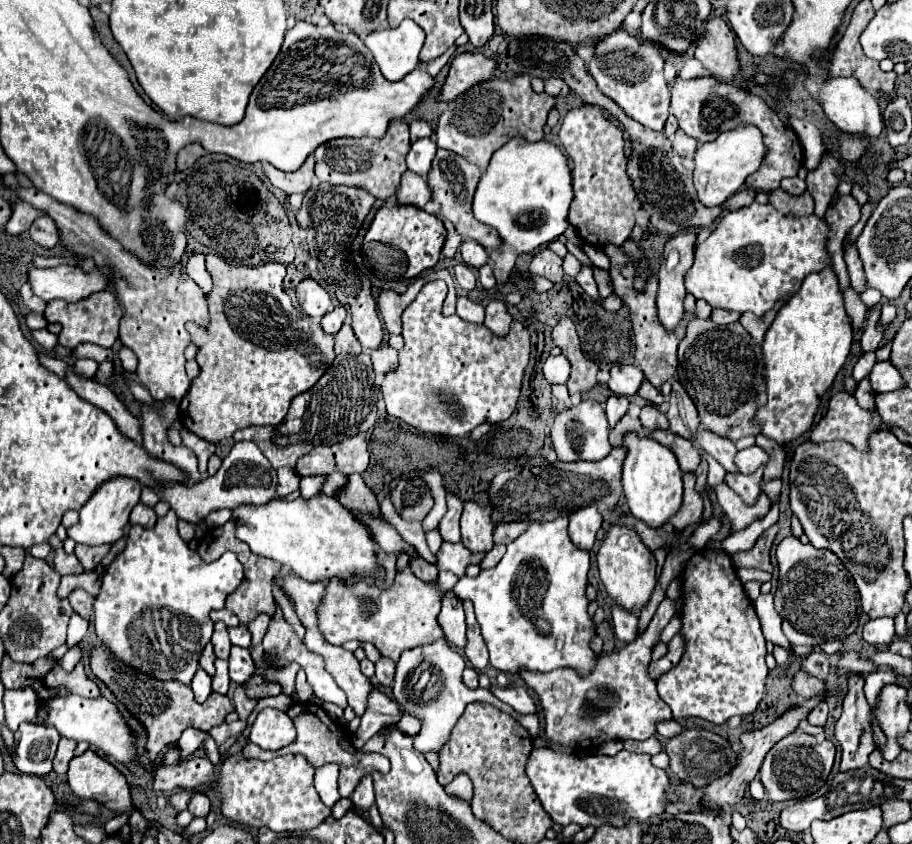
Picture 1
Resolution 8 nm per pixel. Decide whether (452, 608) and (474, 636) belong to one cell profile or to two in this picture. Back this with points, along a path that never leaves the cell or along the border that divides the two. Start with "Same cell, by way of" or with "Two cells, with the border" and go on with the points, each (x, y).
Two cells, with the border (462, 599), (464, 613), (466, 616), (466, 633), (468, 640), (467, 647), (464, 649), (464, 651)

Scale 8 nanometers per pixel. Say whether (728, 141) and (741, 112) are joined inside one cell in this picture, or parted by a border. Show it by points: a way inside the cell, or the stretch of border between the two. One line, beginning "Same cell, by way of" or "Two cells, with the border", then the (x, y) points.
Two cells, with the border (699, 144), (714, 142), (723, 132), (728, 132), (738, 127), (756, 126), (761, 131), (764, 145), (767, 147), (767, 153), (762, 163)

